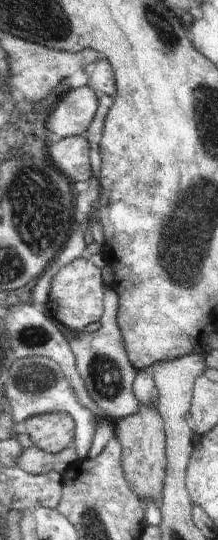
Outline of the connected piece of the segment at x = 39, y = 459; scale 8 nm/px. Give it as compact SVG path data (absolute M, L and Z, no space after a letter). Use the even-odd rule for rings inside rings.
M74 444L68 449L65 449L60 453L48 453L44 449L38 447L24 448L24 453L20 457L20 468L24 468L28 473L32 475L60 473L73 467L73 464L78 463L80 457L80 451Z

